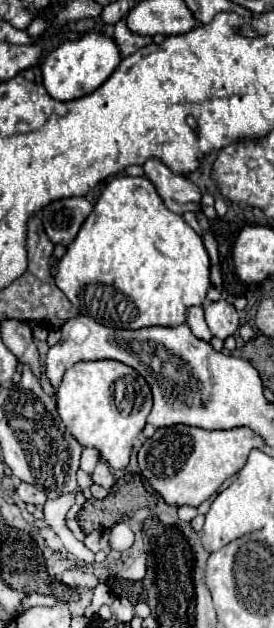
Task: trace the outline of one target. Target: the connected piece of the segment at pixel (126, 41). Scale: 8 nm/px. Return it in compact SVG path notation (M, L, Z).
M125 17L121 21L115 23L115 31L113 31L113 39L117 41L119 49L121 49L121 57L127 57L131 53L135 53L137 49L149 45L153 41L151 35L137 35L137 33L131 33L127 23L125 23Z

